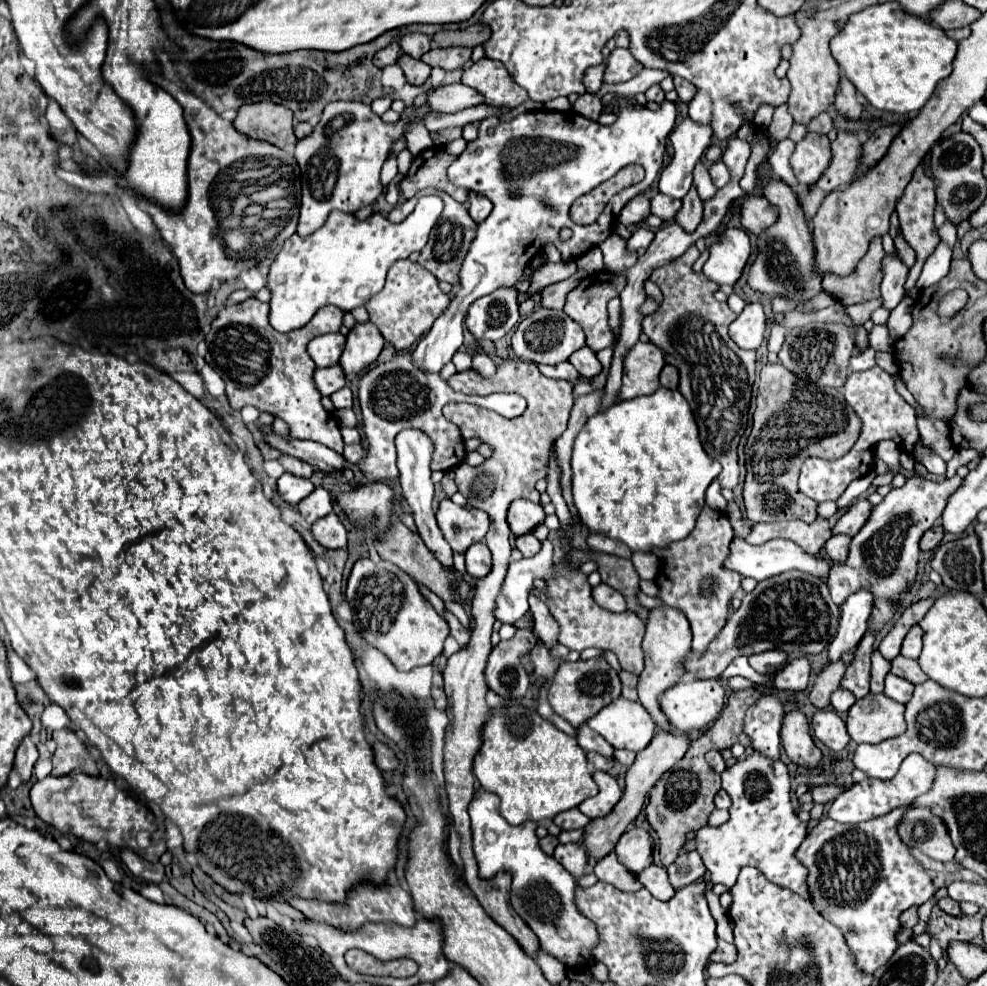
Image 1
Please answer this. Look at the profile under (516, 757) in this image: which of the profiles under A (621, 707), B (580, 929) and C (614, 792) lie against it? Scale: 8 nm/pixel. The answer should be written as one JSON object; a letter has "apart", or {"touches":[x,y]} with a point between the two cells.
{"A":"apart","B":{"touches":[501,814]},"C":{"touches":[597,787]}}

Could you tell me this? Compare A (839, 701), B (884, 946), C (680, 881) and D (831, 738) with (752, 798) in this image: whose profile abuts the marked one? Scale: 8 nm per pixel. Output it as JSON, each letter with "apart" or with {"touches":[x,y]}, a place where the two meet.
{"A":"apart","B":{"touches":[805,867]},"C":{"touches":[702,861]},"D":"apart"}

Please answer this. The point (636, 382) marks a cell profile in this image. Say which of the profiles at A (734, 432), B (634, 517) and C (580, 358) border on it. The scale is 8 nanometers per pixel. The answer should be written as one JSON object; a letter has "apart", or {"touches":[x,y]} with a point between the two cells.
{"A":{"touches":[660,350]},"B":{"touches":[639,396]},"C":"apart"}

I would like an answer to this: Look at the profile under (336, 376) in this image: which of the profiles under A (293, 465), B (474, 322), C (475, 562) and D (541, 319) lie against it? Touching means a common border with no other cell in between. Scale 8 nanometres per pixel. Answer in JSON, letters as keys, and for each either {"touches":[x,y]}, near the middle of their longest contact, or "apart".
{"A":"apart","B":"apart","C":"apart","D":"apart"}

